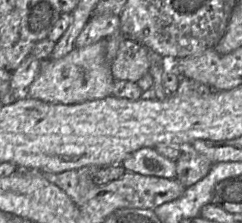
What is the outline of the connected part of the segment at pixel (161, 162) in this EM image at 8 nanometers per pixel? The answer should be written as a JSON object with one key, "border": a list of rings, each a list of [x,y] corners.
{"border":[[[143,147],[131,153],[121,165],[127,172],[146,176],[173,179],[176,175],[175,161],[167,159],[150,147]]]}

